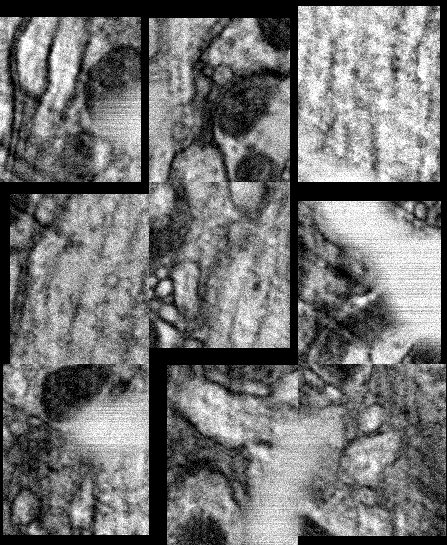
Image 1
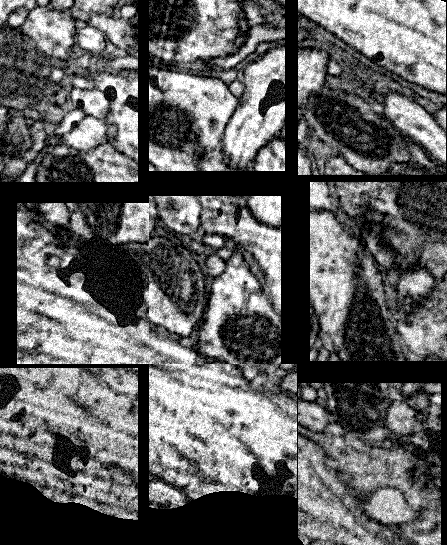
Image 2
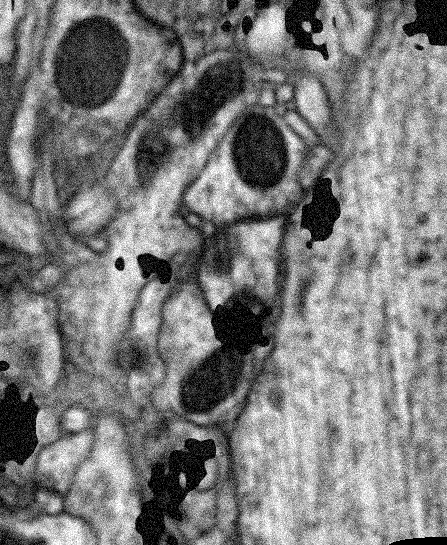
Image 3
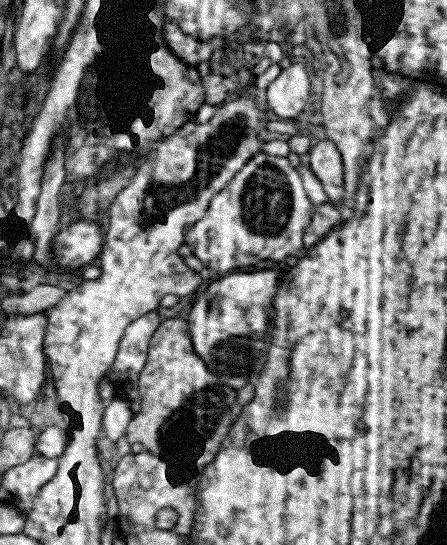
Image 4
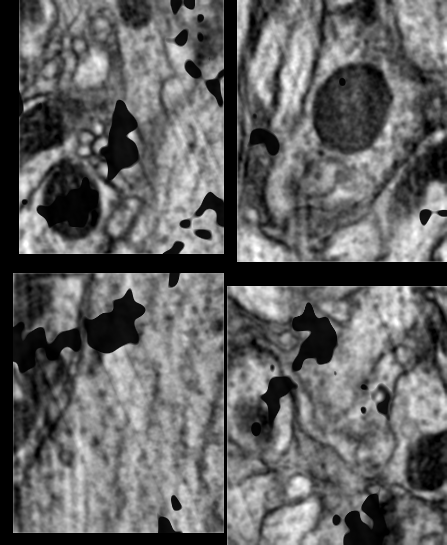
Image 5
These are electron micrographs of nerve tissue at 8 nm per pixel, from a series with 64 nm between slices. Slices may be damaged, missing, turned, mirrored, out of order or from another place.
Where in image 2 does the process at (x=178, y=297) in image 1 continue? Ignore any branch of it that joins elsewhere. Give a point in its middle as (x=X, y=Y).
(x=311, y=415)

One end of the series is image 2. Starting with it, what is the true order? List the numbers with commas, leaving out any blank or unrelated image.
2, 1, 5, 3, 4

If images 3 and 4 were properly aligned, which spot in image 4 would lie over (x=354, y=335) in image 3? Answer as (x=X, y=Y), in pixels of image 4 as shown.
(x=335, y=396)

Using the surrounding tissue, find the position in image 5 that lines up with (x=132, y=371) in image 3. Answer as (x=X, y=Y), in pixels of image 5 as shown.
(x=362, y=442)

